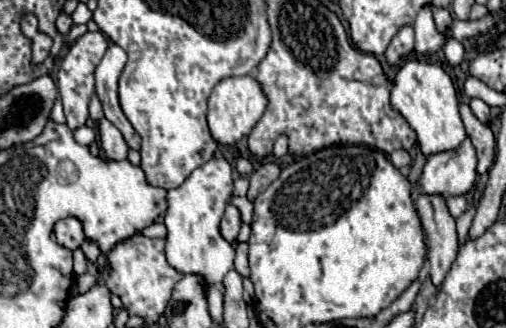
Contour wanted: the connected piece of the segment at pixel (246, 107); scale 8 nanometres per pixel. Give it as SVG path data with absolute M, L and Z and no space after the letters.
M243 75L243 77L225 77L221 79L211 95L209 95L209 113L207 113L207 121L209 121L209 129L211 135L217 143L225 143L231 145L235 141L239 141L241 137L245 137L255 123L261 119L263 111L267 109L267 95L263 93L261 85L257 79L253 79L251 75Z

